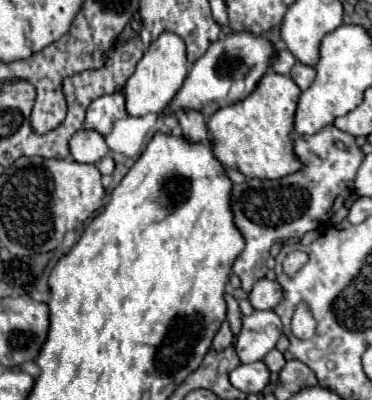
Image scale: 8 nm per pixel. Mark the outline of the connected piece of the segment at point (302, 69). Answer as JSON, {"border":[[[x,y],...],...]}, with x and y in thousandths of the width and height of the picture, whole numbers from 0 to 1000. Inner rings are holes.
{"border":[[[793,158],[782,183],[777,183],[777,193],[798,208],[804,223],[820,228],[841,208],[841,198],[847,198],[847,173],[825,168],[825,163],[809,163],[809,158]]]}

